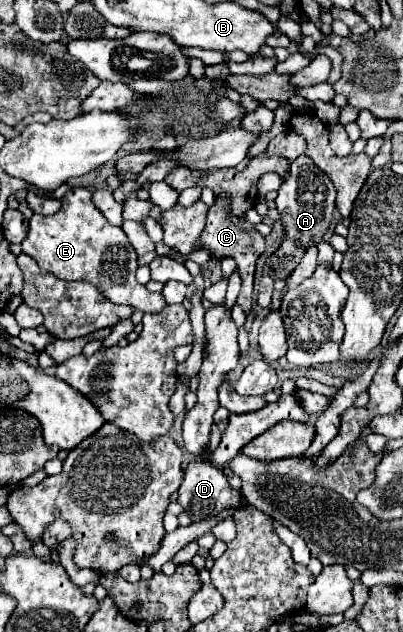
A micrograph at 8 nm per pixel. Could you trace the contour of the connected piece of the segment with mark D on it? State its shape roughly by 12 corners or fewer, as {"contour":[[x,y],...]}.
{"contour":[[214,422],[205,456],[183,470],[179,500],[193,522],[241,504],[211,464],[221,432]]}

